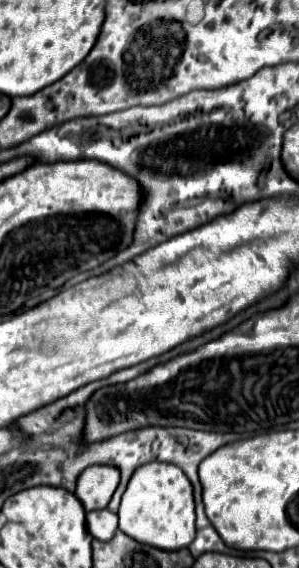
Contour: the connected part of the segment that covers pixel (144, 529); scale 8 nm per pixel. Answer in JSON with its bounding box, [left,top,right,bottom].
[119,462,195,550]

